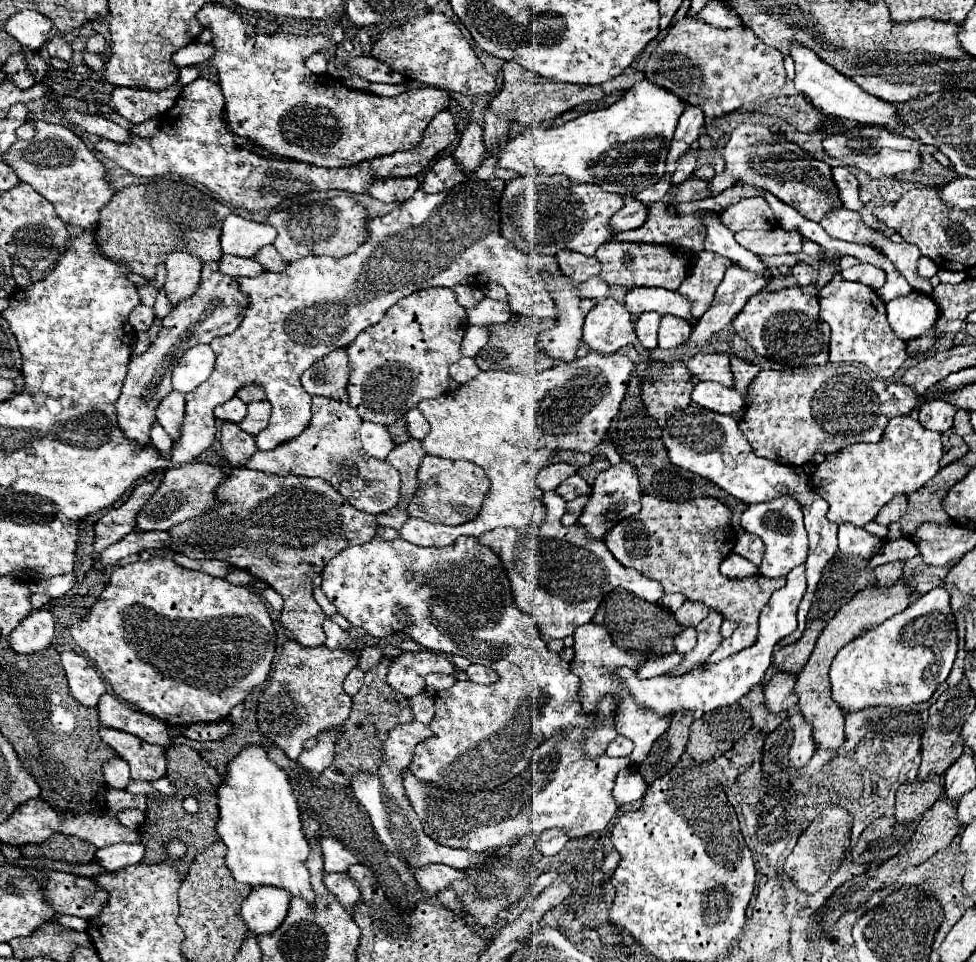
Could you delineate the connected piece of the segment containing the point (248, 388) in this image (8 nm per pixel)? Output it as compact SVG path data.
M244 385L236 397L240 397L244 403L252 403L252 401L264 401L266 399L266 393L262 393L262 387L260 385Z

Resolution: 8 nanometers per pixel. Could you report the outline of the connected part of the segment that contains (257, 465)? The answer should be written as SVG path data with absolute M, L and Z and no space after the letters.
M312 395L312 419L308 427L294 439L278 445L272 451L254 453L246 467L274 475L304 475L320 477L332 483L360 511L372 515L394 509L400 501L400 475L386 461L372 461L360 447L360 415L344 401Z

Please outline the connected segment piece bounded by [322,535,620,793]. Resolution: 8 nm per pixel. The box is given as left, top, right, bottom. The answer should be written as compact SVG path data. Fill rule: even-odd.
M376 535L370 543L348 547L336 555L322 571L322 579L322 591L336 605L338 613L368 635L386 637L388 633L402 631L430 651L468 657L472 663L490 667L500 675L500 681L490 685L456 681L450 689L434 695L436 715L430 723L434 737L420 743L412 759L412 773L420 781L458 793L494 789L524 771L538 745L553 737L566 737L570 728L590 731L582 747L590 759L600 757L608 743L616 739L616 709L620 701L614 695L600 697L596 713L582 709L578 695L580 679L572 673L570 663L562 661L558 653L548 651L532 617L514 607L510 583L500 559L488 547L480 545L478 539L458 537L448 547L416 547L404 539L382 541L382 537Z

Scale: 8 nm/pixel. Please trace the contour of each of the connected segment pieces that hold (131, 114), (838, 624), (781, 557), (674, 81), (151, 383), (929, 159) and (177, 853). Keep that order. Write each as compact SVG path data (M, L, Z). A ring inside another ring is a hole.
M178 80L164 91L116 87L112 91L112 103L116 111L130 123L144 123L158 115L164 115L178 98L182 84Z
M900 581L886 591L880 591L878 587L868 587L860 593L856 593L856 597L852 601L848 601L844 607L840 607L838 613L832 617L832 621L828 621L828 625L820 633L808 663L804 665L804 669L798 675L796 685L794 685L794 693L798 695L800 713L806 719L806 723L812 725L812 739L818 749L838 751L838 747L844 743L844 715L842 715L842 709L838 709L838 705L830 697L828 669L830 669L832 659L846 643L860 637L862 631L872 629L874 625L880 625L884 619L890 619L892 615L904 611L908 605L910 605L910 589L906 585L902 585Z
M780 497L774 501L750 505L742 513L742 527L758 535L766 545L764 559L760 565L760 575L764 577L786 577L794 567L802 565L808 557L808 535L802 523L802 509L790 497Z
M684 17L670 27L658 47L650 53L644 73L646 79L674 91L688 105L702 107L708 135L714 141L724 137L720 129L714 129L714 119L736 111L760 95L778 91L786 81L782 53L764 45L748 27L712 29L710 25L704 25L704 21L692 17Z
M218 263L202 267L202 281L196 293L188 301L176 305L176 309L172 309L166 315L166 321L162 321L162 331L158 339L148 347L148 351L144 351L142 355L134 355L130 359L122 395L116 401L118 427L124 433L124 437L136 441L136 445L150 445L150 429L152 423L156 421L156 409L160 401L172 391L170 375L176 361L192 345L210 343L214 337L232 333L240 323L244 303L248 301L244 301L244 295L240 293L240 289L236 289L236 281L228 275L222 275L218 271Z
M924 153L922 155L922 167L920 167L920 173L918 173L918 183L920 185L934 185L934 187L940 187L940 185L946 185L950 181L954 181L958 175L954 169L946 169L942 167L932 155Z
M173 839L170 843L167 843L166 849L168 849L168 855L170 855L172 859L180 859L180 857L183 857L186 853L186 845L179 839Z

